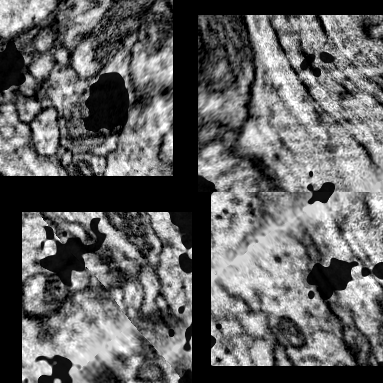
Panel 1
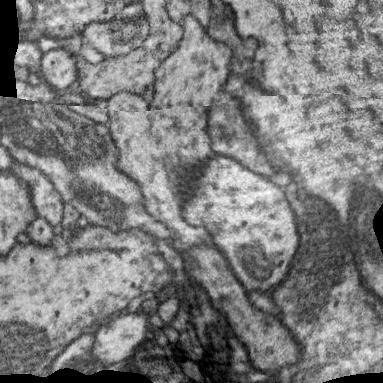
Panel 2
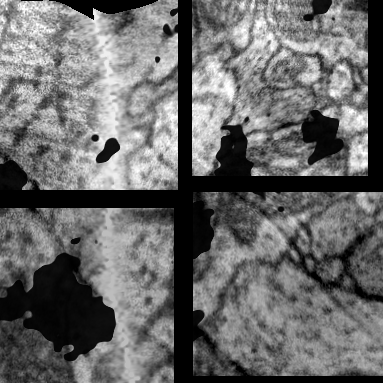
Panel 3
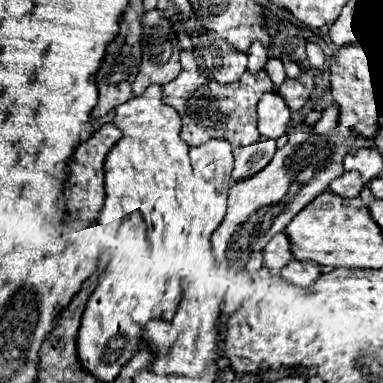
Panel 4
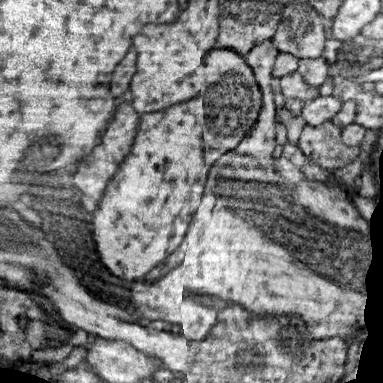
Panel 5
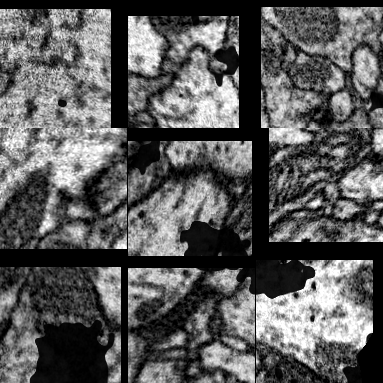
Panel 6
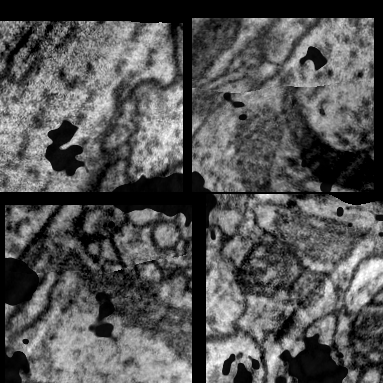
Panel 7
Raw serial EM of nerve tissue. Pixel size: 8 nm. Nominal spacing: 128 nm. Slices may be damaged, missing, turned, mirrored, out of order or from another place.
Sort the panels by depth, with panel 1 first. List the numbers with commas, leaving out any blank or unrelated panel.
1, 4, 2, 3, 6, 7, 5

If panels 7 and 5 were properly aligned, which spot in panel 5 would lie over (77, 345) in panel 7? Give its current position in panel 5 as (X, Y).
(218, 256)

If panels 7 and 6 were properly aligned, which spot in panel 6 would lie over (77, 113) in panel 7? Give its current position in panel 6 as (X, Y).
(78, 74)

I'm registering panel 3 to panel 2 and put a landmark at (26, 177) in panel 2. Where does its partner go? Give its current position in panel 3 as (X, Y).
(338, 223)

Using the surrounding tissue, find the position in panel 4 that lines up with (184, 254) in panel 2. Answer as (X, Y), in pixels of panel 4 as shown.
(194, 333)

